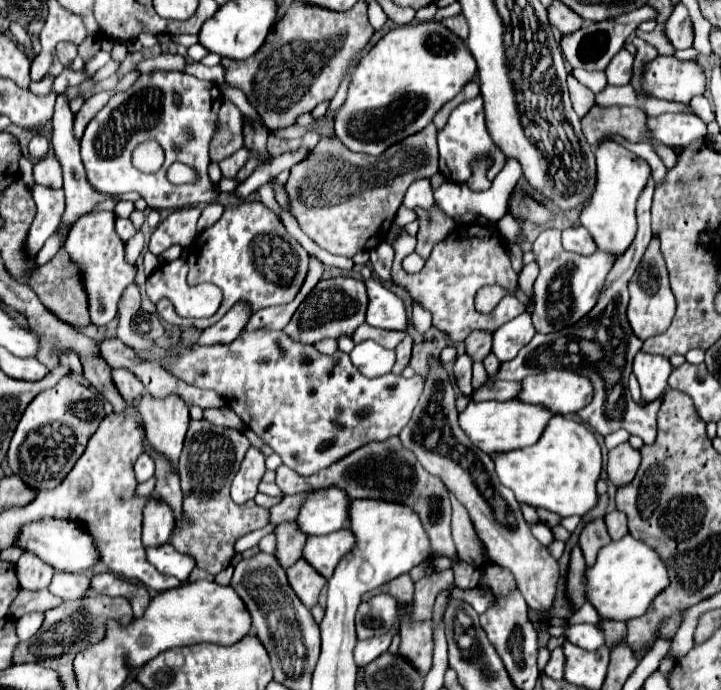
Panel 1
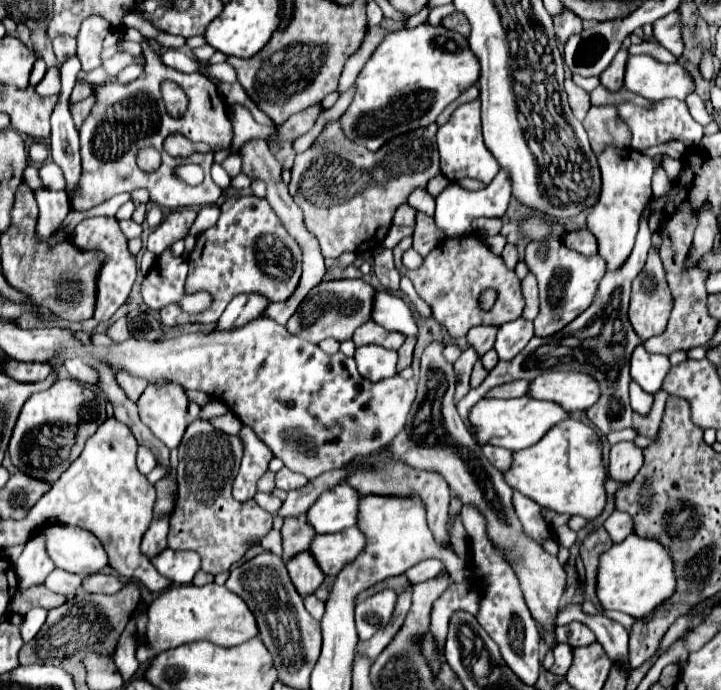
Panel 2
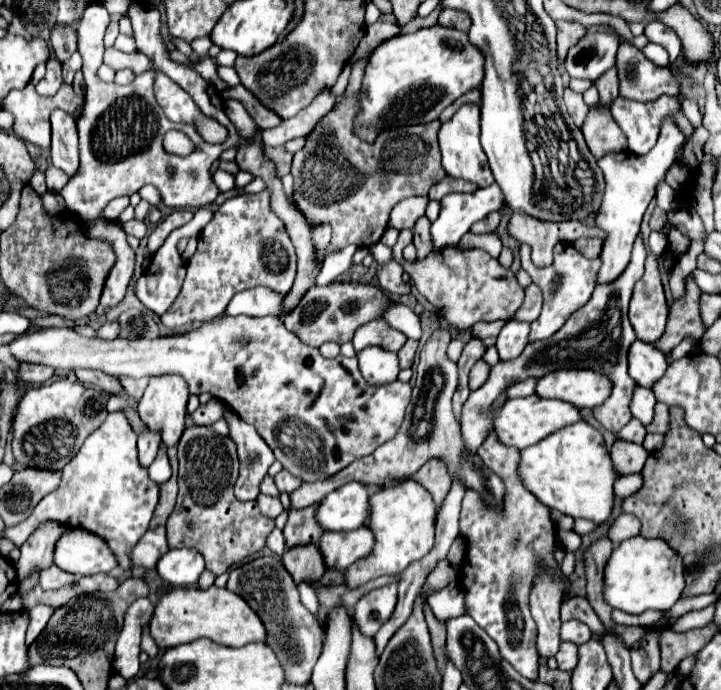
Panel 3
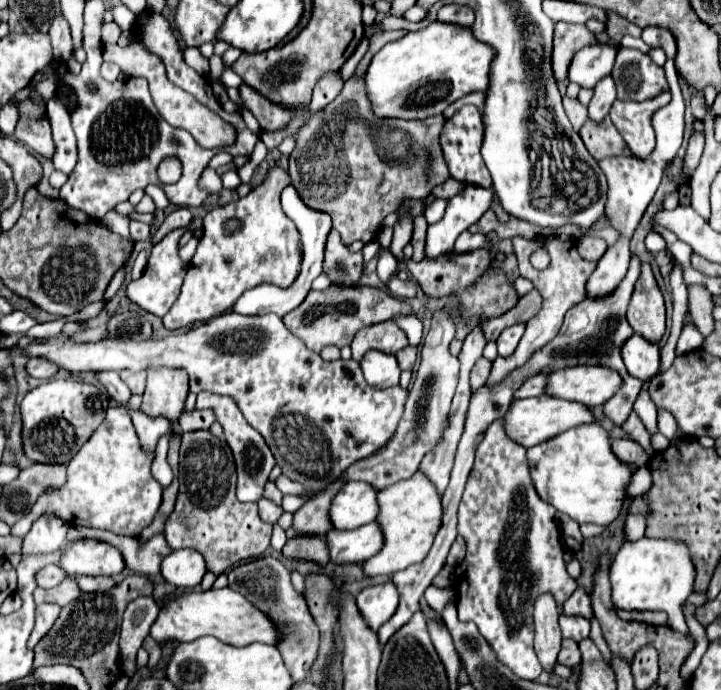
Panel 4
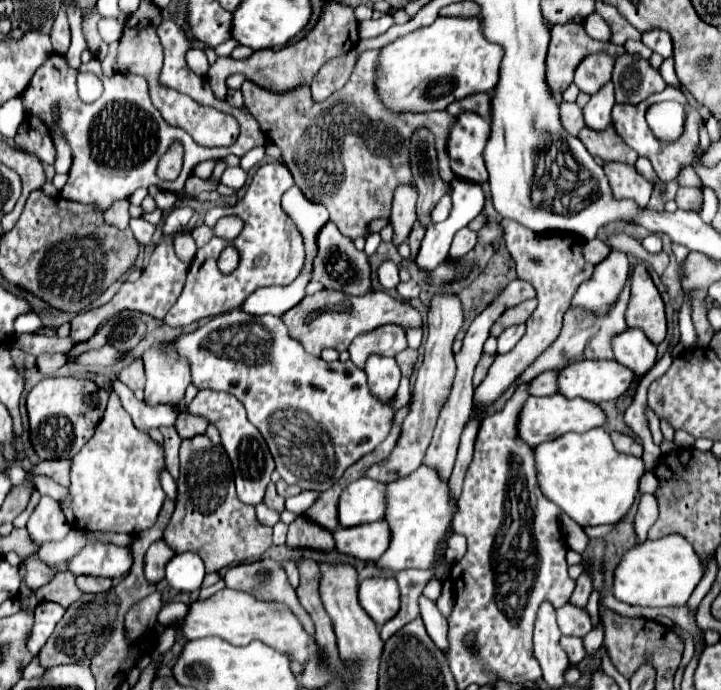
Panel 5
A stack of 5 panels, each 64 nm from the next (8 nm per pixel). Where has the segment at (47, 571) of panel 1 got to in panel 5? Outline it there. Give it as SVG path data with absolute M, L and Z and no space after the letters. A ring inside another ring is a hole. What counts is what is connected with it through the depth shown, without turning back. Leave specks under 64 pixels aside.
M42 496L38 508L28 520L28 532L34 544L42 546L50 540L62 540L70 532L70 524L66 522L60 506L56 500Z

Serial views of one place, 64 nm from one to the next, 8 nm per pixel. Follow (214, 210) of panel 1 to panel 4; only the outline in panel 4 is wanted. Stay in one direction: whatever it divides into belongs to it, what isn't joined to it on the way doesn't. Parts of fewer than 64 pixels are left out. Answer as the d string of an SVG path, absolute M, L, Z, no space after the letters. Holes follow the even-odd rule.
M198 216L198 218L194 218L186 228L172 230L172 234L168 234L160 244L156 244L156 246L152 248L152 254L150 254L150 258L148 258L148 266L146 266L144 274L142 274L138 280L132 280L132 282L128 284L128 288L126 288L126 294L128 294L128 298L130 298L134 304L138 304L138 306L144 308L146 312L152 312L152 314L156 314L156 316L160 316L160 318L170 310L170 306L172 306L174 300L178 298L182 280L184 280L184 276L186 276L186 264L184 264L184 262L180 260L180 256L178 256L178 240L182 238L182 234L184 234L188 228L190 228L192 232L194 232L196 228L202 228L202 218Z

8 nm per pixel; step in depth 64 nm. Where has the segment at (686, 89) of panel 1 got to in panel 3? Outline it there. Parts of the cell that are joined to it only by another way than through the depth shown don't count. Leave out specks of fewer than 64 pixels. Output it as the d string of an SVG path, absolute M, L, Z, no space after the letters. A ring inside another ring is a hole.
M620 44L616 66L620 78L620 96L624 98L650 102L660 98L662 94L680 94L680 82L676 74L668 66L662 68L650 62L632 44Z

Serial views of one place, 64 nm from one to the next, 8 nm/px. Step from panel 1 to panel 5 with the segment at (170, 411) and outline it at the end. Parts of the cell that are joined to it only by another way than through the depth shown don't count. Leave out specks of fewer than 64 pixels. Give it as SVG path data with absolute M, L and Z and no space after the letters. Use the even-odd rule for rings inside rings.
M154 348L146 350L142 360L146 370L144 402L148 406L168 404L178 408L190 384L188 364L184 364L184 360L172 360L172 356L160 356Z

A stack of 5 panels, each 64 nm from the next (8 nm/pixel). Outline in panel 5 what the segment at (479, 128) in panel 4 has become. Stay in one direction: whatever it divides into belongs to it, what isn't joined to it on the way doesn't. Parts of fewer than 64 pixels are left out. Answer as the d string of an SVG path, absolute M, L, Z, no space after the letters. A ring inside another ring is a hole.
M462 112L456 116L448 132L448 158L456 178L476 184L488 182L484 168L484 140L488 138L488 122L476 112Z

